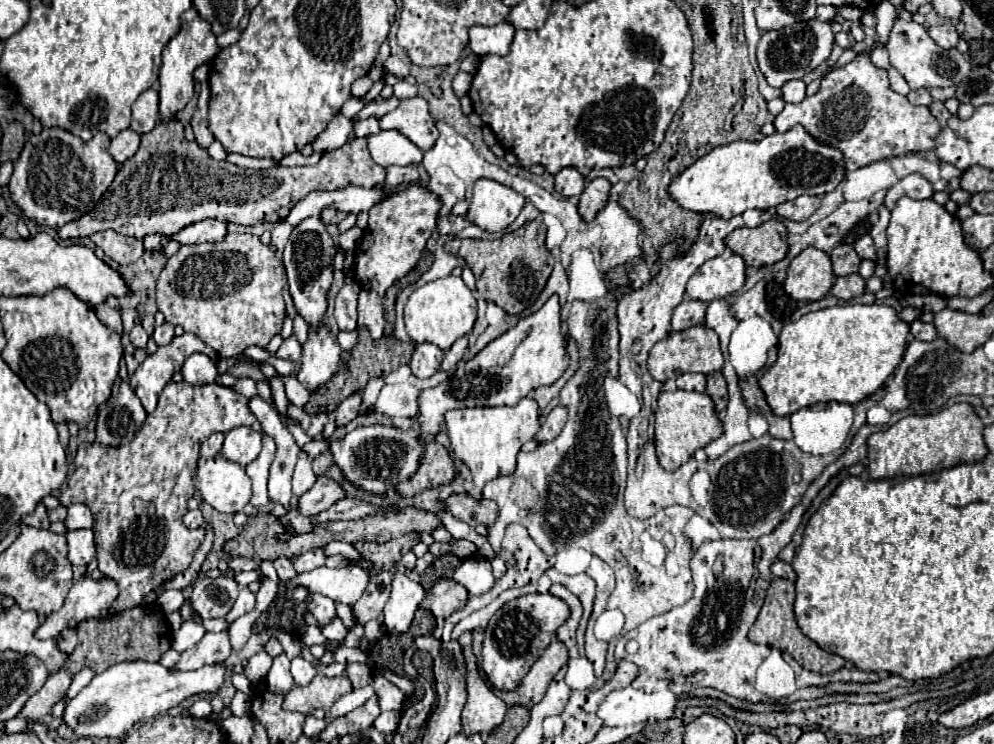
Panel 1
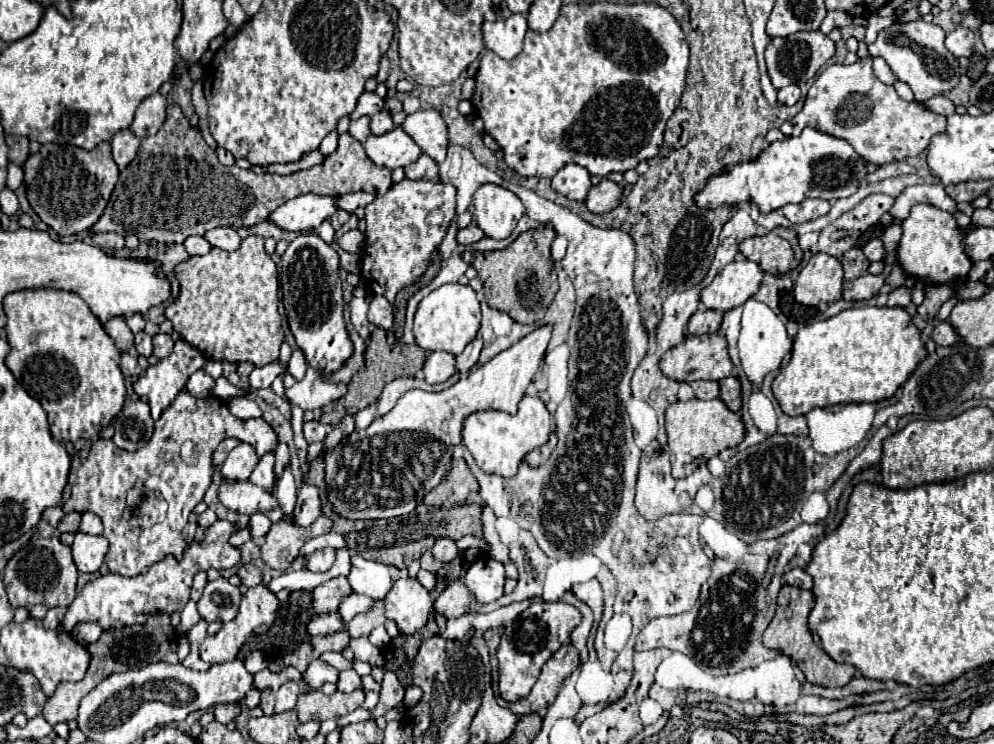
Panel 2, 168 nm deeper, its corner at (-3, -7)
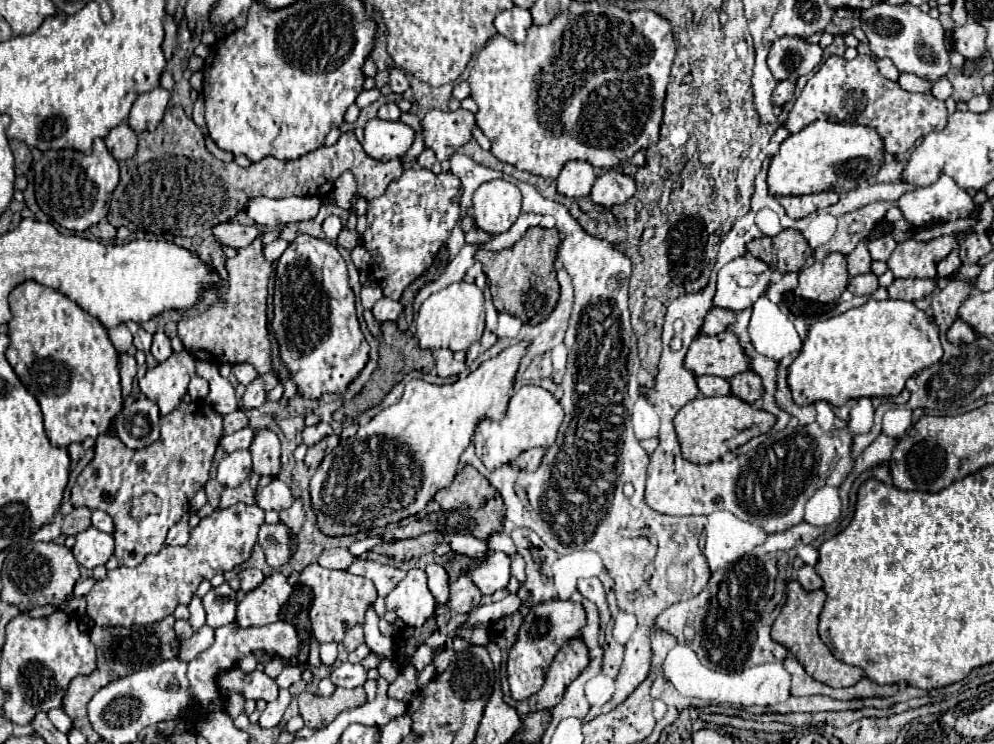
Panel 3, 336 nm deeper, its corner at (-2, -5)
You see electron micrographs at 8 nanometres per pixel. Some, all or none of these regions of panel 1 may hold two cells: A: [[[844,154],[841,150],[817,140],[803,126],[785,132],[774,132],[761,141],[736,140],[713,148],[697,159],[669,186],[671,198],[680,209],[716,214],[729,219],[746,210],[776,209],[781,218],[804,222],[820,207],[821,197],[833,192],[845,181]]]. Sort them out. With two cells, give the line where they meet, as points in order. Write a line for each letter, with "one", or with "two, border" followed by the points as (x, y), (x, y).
A: two, border (820, 197), (803, 194), (792, 200), (783, 201), (774, 207)

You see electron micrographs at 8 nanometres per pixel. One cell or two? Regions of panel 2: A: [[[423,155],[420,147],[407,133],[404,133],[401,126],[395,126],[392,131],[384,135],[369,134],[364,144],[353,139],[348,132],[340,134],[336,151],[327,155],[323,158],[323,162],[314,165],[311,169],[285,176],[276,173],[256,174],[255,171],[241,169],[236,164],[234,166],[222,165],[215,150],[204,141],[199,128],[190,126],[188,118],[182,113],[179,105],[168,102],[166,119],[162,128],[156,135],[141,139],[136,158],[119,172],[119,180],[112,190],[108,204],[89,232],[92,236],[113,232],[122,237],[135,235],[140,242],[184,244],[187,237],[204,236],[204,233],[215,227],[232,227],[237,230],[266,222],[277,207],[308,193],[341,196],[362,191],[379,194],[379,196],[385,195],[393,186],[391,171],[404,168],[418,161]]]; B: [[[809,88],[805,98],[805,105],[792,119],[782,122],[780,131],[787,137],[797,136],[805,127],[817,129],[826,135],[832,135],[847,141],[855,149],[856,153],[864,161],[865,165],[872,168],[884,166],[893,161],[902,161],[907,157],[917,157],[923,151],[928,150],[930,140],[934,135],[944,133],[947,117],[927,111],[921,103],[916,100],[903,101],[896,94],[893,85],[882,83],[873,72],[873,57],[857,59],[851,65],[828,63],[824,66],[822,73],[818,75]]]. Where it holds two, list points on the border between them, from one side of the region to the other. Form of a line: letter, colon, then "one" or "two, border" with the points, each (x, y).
A: two, border (363, 144), (365, 153), (378, 166), (391, 170)
B: one

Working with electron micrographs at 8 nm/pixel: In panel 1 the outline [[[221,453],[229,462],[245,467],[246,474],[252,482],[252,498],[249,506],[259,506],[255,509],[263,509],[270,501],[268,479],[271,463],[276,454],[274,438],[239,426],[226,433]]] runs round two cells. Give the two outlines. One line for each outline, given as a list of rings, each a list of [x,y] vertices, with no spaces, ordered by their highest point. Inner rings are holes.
[[[239,426],[226,433],[221,453],[229,462],[246,467],[257,459],[261,450],[262,433],[257,433],[245,426]]]
[[[262,433],[262,450],[256,460],[245,467],[247,476],[252,482],[252,498],[249,506],[259,506],[255,509],[263,509],[270,501],[268,496],[268,479],[271,463],[275,459],[276,444],[274,438]]]

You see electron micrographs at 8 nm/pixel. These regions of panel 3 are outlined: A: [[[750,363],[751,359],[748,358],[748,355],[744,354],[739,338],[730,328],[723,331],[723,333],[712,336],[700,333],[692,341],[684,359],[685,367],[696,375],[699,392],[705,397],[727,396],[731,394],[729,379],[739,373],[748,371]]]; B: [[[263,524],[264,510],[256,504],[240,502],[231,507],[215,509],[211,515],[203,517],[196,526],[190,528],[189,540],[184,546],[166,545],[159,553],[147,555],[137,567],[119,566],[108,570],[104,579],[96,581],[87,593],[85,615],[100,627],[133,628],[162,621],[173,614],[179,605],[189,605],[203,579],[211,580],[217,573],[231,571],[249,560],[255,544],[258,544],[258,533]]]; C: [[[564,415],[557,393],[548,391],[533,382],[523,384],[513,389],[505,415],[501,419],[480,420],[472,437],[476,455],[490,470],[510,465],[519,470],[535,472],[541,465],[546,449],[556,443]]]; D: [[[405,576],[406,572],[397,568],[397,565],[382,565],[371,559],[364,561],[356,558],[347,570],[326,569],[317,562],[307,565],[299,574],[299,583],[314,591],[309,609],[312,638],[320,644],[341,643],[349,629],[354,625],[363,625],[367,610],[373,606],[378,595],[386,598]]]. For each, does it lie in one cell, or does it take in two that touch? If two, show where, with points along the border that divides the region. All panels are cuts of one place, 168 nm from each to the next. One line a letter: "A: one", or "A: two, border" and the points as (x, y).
A: two, border (696, 377), (709, 374), (728, 379)
B: one
C: two, border (545, 450), (540, 446), (528, 448), (523, 450), (508, 464)
D: two, border (345, 570), (368, 578), (378, 594)

